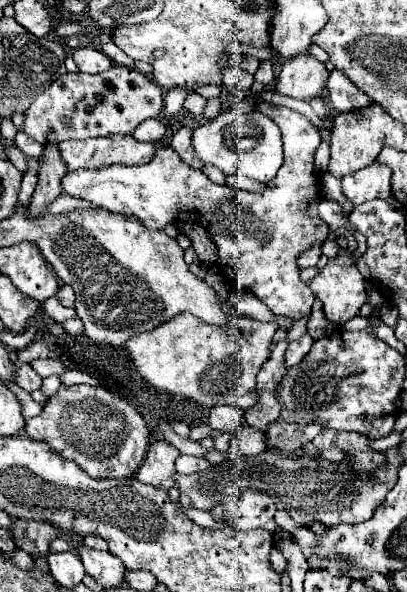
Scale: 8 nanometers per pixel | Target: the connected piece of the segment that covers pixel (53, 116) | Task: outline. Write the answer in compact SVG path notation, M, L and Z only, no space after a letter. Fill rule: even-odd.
M113 65L111 69L89 75L89 73L65 73L53 85L43 91L23 113L23 127L19 131L27 133L41 145L59 143L65 139L89 139L107 135L127 135L135 127L151 117L157 117L163 109L165 91L149 77L133 67Z

